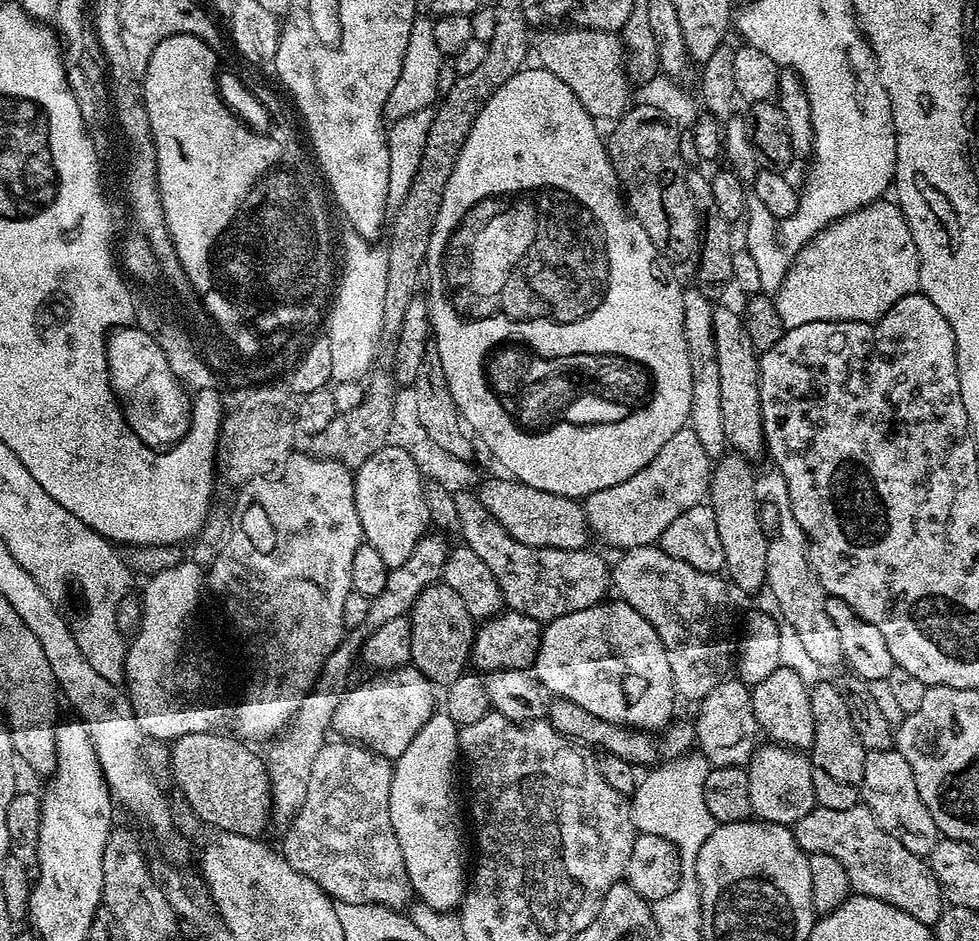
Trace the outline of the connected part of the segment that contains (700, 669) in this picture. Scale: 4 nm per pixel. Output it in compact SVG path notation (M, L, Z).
M656 544L627 549L621 556L624 557L610 568L611 587L620 595L617 597L623 603L638 610L638 614L642 614L642 618L646 618L646 622L654 626L666 650L666 658L670 658L670 674L674 678L677 697L681 701L704 700L706 694L714 690L714 686L729 679L734 668L734 636L732 640L728 633L732 628L732 620L728 617L729 585L724 585L717 573L694 570L694 566L678 562L678 558L670 558L670 554L666 554Z

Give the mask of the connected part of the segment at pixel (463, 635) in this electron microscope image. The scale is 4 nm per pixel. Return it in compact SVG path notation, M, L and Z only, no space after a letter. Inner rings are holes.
M443 582L426 586L422 594L413 601L410 609L410 664L431 680L433 685L447 686L465 675L472 655L474 621L466 610L462 598L450 590ZM441 684L441 685L440 685Z

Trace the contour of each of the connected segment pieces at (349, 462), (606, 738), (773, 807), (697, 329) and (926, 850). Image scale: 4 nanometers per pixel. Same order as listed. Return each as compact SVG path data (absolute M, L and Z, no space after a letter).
M373 371L367 377L364 397L358 406L345 412L337 411L336 417L316 436L311 437L310 448L315 455L325 456L327 460L337 460L350 469L358 469L370 454L378 454L385 445L384 432L387 431L389 403L387 392L397 385L393 373Z
M553 699L547 705L546 720L554 730L558 730L569 740L574 740L577 744L587 746L589 749L601 748L599 750L601 753L626 758L626 762L637 766L655 765L661 759L661 757L659 758L660 752L664 758L685 755L693 751L696 744L696 725L691 719L680 721L677 719L675 722L669 723L668 727L659 733L660 744L652 737L655 735L651 731L630 728L626 724L606 722L602 718L598 718L598 714L590 714L590 710L582 710L582 706L569 700Z
M761 743L751 760L748 761L746 771L750 782L750 806L752 807L752 816L755 819L764 820L767 824L794 826L799 820L806 818L806 814L810 814L812 808L817 807L812 762L803 751L785 748L783 744Z
M685 287L682 296L682 332L686 334L686 350L690 354L690 414L688 424L698 434L702 450L709 458L719 458L726 452L726 441L722 430L722 389L718 378L718 350L714 350L714 320L712 318L713 301L704 296L699 287Z
M895 747L865 755L860 798L870 814L874 814L878 826L882 826L886 834L898 838L898 842L902 842L910 853L926 858L934 850L936 841L941 839L940 828L934 822L926 802L922 802L922 794L918 794L914 770L910 770L910 762L906 762Z

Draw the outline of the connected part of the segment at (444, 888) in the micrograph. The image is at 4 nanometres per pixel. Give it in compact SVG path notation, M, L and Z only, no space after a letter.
M437 710L432 713L431 718L422 726L422 730L418 730L418 734L414 734L414 742L410 742L410 746L406 746L404 753L394 761L392 769L392 781L390 782L390 822L394 826L394 834L398 834L398 846L402 846L402 858L406 866L406 874L412 883L413 893L418 897L419 903L430 906L436 912L451 912L459 909L460 902L464 898L466 891L466 868L464 872L464 824L466 828L466 820L460 817L460 800L456 797L456 760L461 759L460 750L460 734L458 726L451 718L447 711Z

